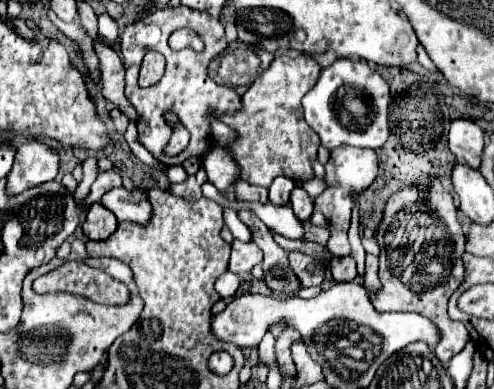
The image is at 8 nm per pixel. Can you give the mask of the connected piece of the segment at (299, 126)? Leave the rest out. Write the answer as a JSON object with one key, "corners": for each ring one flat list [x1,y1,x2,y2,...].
{"corners":[[276,54,272,64,256,78,242,96,242,110,234,116,224,116,224,124,238,132,238,138,228,146,240,164,240,178,268,188,276,176,292,180,312,180,312,164,320,148,318,134,304,122,302,98,316,84,320,64,310,56]]}

